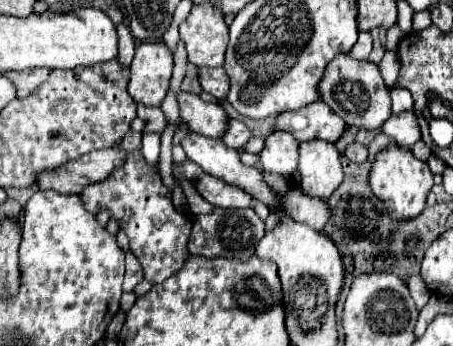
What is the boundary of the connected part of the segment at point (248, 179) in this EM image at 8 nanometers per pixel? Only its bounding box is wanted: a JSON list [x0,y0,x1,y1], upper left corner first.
[181,132,273,210]

